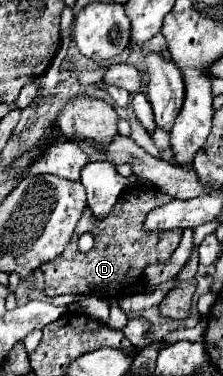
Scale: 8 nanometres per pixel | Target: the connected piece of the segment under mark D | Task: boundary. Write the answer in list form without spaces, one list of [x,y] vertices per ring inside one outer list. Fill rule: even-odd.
[[[135,185],[121,193],[113,211],[101,221],[97,221],[87,207],[83,211],[83,217],[77,223],[77,229],[65,253],[41,267],[45,275],[45,295],[57,297],[65,293],[77,293],[77,295],[97,295],[97,297],[111,299],[111,297],[121,297],[125,291],[133,287],[139,287],[143,269],[151,263],[167,261],[181,241],[183,233],[179,229],[161,231],[161,233],[147,233],[143,229],[143,221],[147,213],[163,203],[169,203],[171,199],[173,197],[161,193],[157,187]],[[83,233],[91,233],[95,239],[91,251],[87,253],[79,251],[79,237]]]

